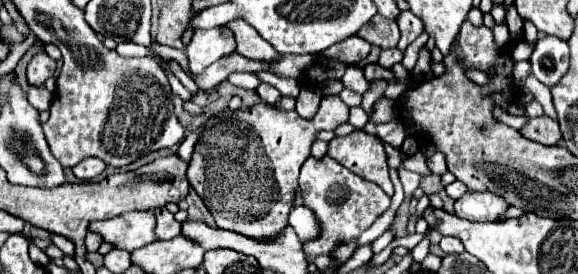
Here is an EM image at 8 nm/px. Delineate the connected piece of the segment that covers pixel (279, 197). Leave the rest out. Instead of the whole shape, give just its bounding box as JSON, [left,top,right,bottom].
[187,96,349,240]

